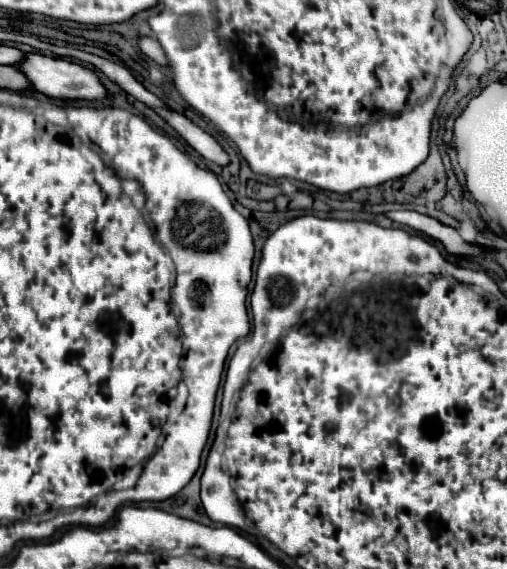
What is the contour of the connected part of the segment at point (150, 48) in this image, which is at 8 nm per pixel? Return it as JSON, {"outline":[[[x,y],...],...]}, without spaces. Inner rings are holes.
{"outline":[[[140,37],[138,39],[138,49],[142,53],[146,53],[150,59],[154,59],[158,65],[168,67],[168,57],[166,57],[166,53],[162,51],[162,47],[160,47],[160,43],[156,39],[152,39],[152,37]]]}

